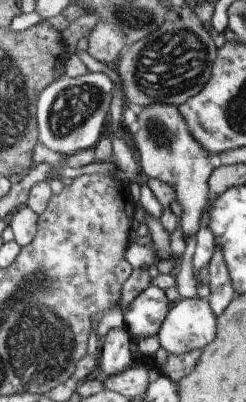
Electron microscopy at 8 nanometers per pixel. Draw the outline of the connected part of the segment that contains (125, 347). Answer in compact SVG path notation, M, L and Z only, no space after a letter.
M124 326L109 330L101 347L101 356L98 366L101 369L101 378L120 373L134 363L132 342L128 329Z

